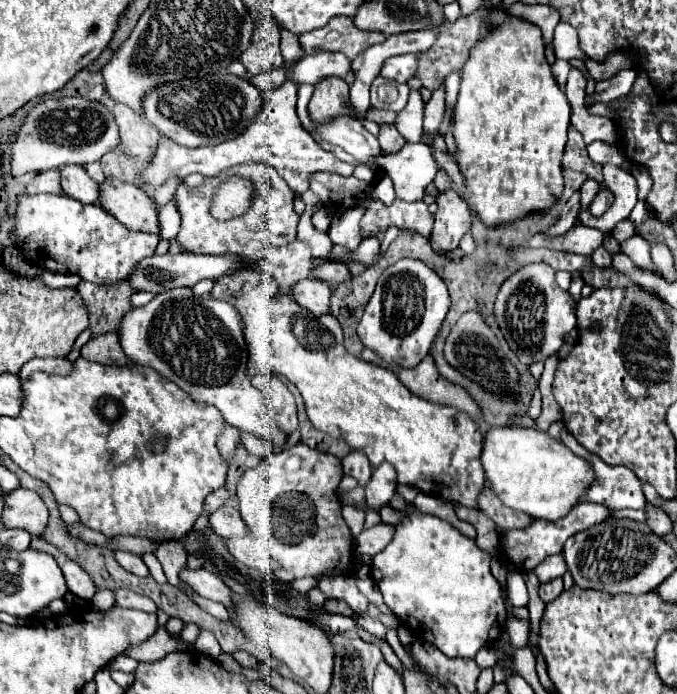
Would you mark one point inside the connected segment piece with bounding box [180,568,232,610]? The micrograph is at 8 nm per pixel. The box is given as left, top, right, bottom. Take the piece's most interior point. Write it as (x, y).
(205, 583)

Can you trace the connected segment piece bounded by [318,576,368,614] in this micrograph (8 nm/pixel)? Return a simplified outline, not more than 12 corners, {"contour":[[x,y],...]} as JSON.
{"contour":[[326,576],[318,588],[326,598],[344,600],[364,612],[366,596],[350,576]]}

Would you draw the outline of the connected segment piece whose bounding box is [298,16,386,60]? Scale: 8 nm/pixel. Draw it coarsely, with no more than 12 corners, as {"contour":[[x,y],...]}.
{"contour":[[348,16],[298,36],[304,52],[334,50],[350,60],[386,40]]}

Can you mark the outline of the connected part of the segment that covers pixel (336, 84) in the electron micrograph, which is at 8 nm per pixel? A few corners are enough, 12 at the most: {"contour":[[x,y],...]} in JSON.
{"contour":[[322,78],[308,112],[318,122],[346,114],[348,84]]}

